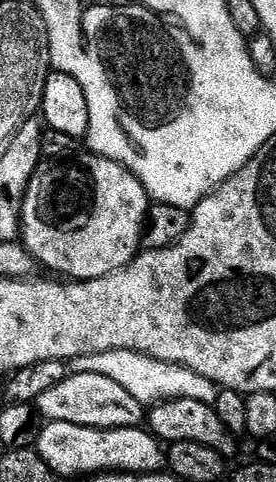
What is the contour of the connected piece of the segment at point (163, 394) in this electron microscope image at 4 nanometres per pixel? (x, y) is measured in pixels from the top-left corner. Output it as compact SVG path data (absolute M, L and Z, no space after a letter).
M114 350L113 352L103 352L97 356L85 356L82 360L82 368L85 372L93 372L110 378L110 382L122 386L122 390L126 390L126 394L130 394L144 406L152 406L165 400L193 400L208 404L211 396L217 395L218 392L216 385L206 378L194 374L194 370L183 368L177 364L158 362L149 356L141 356L139 352Z

